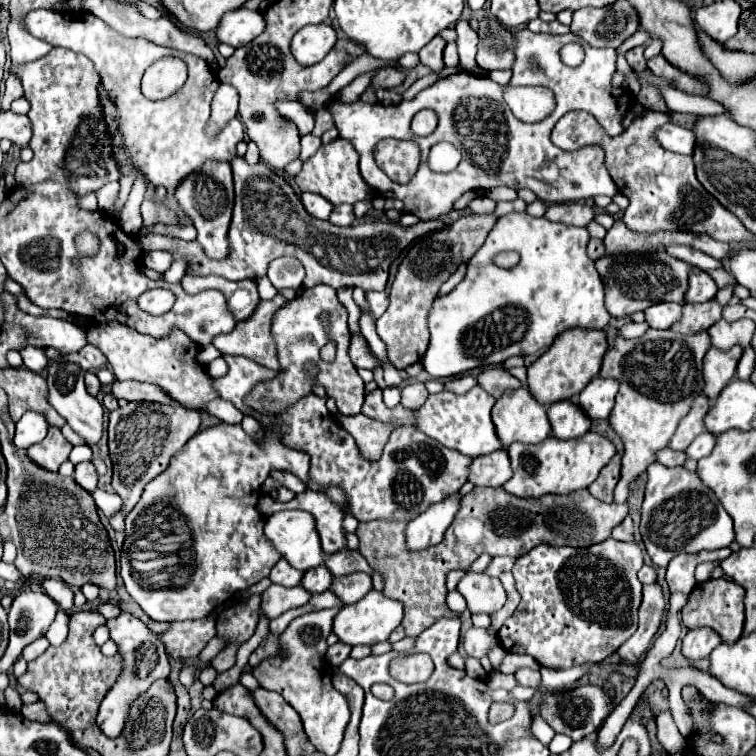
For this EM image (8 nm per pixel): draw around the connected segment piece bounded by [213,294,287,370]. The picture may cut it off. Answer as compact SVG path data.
M275 296L269 302L259 302L251 318L237 322L235 330L229 334L215 336L213 346L221 352L221 356L245 356L259 366L279 370L277 348L273 336L269 332L271 318L277 308L281 308L287 300L283 296Z

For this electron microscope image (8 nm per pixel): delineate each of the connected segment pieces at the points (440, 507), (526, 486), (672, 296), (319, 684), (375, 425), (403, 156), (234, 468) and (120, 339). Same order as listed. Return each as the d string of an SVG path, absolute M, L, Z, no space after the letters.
M459 494L451 496L451 500L443 500L443 504L433 504L427 512L411 520L405 528L407 548L423 550L439 544L457 510L459 510Z
M587 432L581 438L559 440L549 436L543 444L513 444L509 450L513 478L505 482L503 490L519 498L541 498L545 494L569 494L587 488L601 472L601 468L615 456L615 446L601 434Z
M665 250L655 254L627 254L627 256L603 256L595 262L595 268L605 284L605 306L611 316L629 316L637 310L649 308L657 302L679 302L687 290L687 272L691 264L671 258Z
M331 608L295 618L279 638L279 642L285 646L285 656L279 656L279 660L265 660L263 664L259 664L259 668L253 668L253 676L265 690L283 694L287 704L295 708L295 712L303 720L303 728L309 742L323 754L335 754L339 750L343 730L351 716L347 700L333 688L333 670L326 665L325 660L325 638L331 634L331 620L337 612L339 608Z
M363 414L341 416L341 424L355 438L357 448L363 458L379 458L395 426L393 422L391 424L375 422Z
M385 139L376 145L376 162L387 176L399 184L407 184L419 168L419 146L413 140Z
M217 424L197 432L179 454L171 458L169 468L145 486L143 504L137 504L127 516L125 542L121 552L121 578L131 598L143 612L157 622L197 620L213 608L269 576L275 562L281 558L265 540L265 518L257 510L261 484L273 468L289 470L309 484L309 456L301 450L291 450L279 444L275 434L265 434L265 446L257 446L241 426Z
M109 322L89 326L87 340L105 354L117 380L139 380L159 384L171 398L175 398L175 402L187 408L201 408L201 404L207 404L209 400L217 398L215 388L211 388L211 376L195 360L199 346L179 330L175 330L167 338L157 340L153 336L143 336L125 324Z

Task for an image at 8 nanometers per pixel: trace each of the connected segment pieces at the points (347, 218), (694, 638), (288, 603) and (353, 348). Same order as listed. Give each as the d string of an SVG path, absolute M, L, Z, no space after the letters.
M343 204L343 206L337 206L329 218L331 224L337 224L337 226L351 226L355 220L355 212L353 212L353 206L351 204Z
M695 628L689 630L683 638L683 656L689 660L701 660L709 658L709 654L721 644L719 636L711 632L709 628Z
M271 584L261 594L261 612L267 620L273 620L291 608L307 604L309 598L311 598L311 594L303 586L283 588L279 584Z
M353 336L349 346L349 358L355 364L355 368L369 368L373 370L377 366L377 360L369 354L369 344L363 336Z

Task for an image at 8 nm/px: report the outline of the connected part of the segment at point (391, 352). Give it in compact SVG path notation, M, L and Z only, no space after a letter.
M469 214L461 216L453 224L445 226L443 230L431 232L413 242L407 250L405 258L399 264L397 276L391 286L389 294L389 308L377 320L377 334L387 346L387 358L399 370L419 362L427 350L429 336L427 336L427 312L431 302L439 294L441 284L457 270L457 266L469 258L473 258L475 250L479 250L495 224L493 214Z

